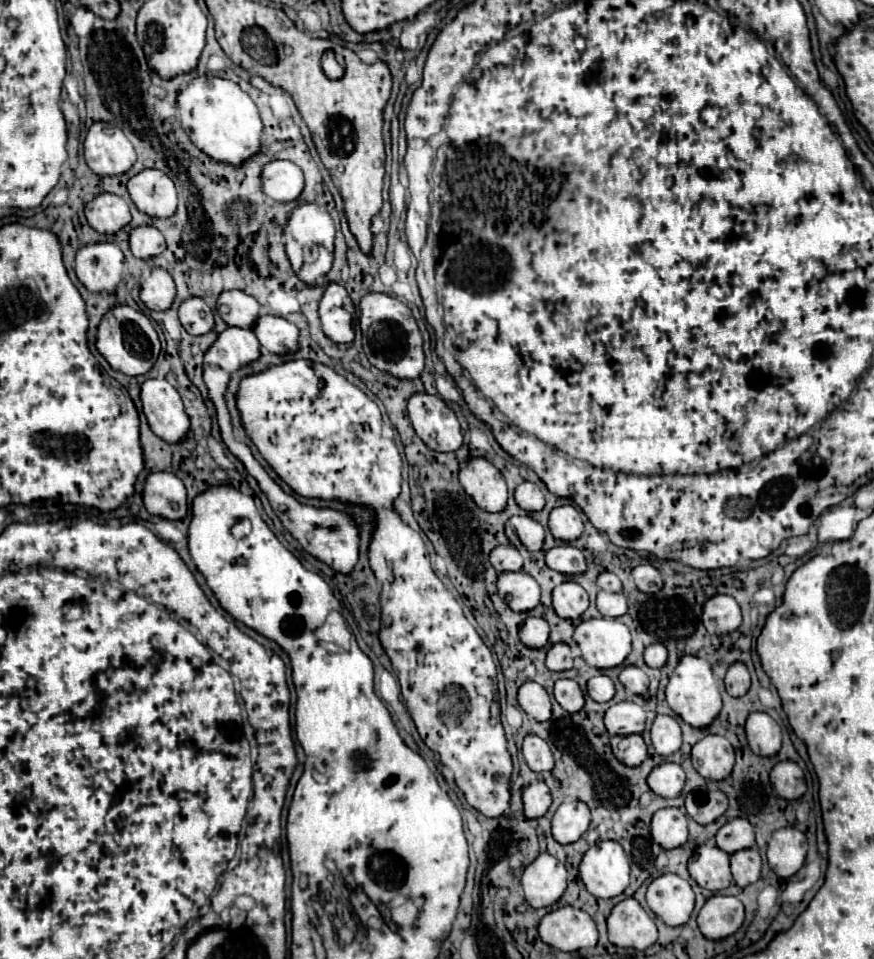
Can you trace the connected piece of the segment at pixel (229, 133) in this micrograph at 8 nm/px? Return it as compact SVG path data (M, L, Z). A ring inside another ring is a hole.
M209 75L197 77L179 93L177 109L189 139L211 159L229 163L231 167L241 167L247 159L261 151L263 123L259 109L237 83Z

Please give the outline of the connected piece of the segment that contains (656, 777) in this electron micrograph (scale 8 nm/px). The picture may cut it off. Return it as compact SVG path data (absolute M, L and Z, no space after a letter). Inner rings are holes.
M661 763L649 773L647 783L661 797L677 797L685 785L685 771L677 763Z

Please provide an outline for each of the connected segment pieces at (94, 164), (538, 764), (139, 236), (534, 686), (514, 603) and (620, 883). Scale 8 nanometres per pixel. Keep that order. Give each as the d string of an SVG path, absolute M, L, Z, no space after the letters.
M93 123L85 137L85 161L101 177L127 173L135 165L135 149L119 127Z
M527 735L525 737L525 741L523 741L523 757L525 757L527 765L535 773L543 773L543 771L553 769L553 753L551 753L549 745L537 735Z
M137 227L137 229L133 229L129 245L131 245L131 251L137 259L149 259L149 257L161 255L167 249L165 237L155 227Z
M523 683L519 687L519 705L535 721L547 721L551 717L551 699L539 683Z
M505 571L499 575L497 581L501 599L513 611L531 611L539 605L539 585L537 581L527 575L525 571Z
M599 841L579 865L587 891L595 897L617 897L629 885L629 861L617 841Z

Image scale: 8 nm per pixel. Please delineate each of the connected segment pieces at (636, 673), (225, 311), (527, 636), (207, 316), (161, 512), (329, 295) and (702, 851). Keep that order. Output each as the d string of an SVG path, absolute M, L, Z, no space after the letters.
M629 665L629 667L625 667L625 669L621 671L619 681L621 681L627 689L631 689L633 693L637 693L637 695L643 695L643 693L647 691L647 687L649 687L649 677L647 677L639 667L633 667L633 665Z
M225 291L219 295L217 311L231 327L251 329L259 319L259 303L243 291Z
M527 617L521 625L521 641L531 647L539 649L549 639L549 623L543 617Z
M193 297L193 299L187 299L181 303L179 319L189 335L205 335L205 333L213 331L213 327L215 327L209 305L199 297Z
M149 475L145 481L143 503L151 515L163 519L181 521L189 511L185 485L175 475Z
M331 283L319 303L323 333L333 343L351 343L355 339L353 319L355 306L345 287Z
M701 845L689 859L689 873L697 885L709 891L721 891L731 885L729 871L729 853L719 847Z

